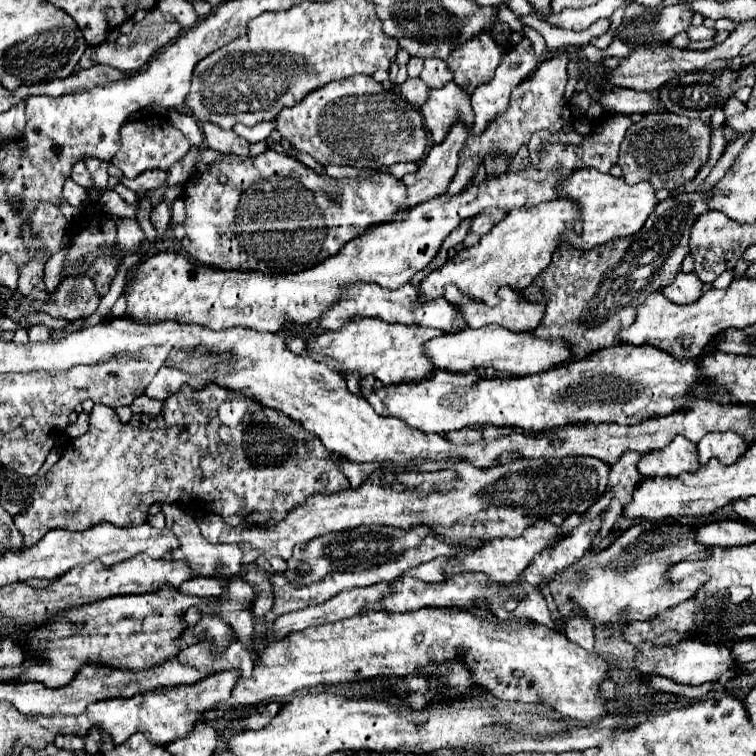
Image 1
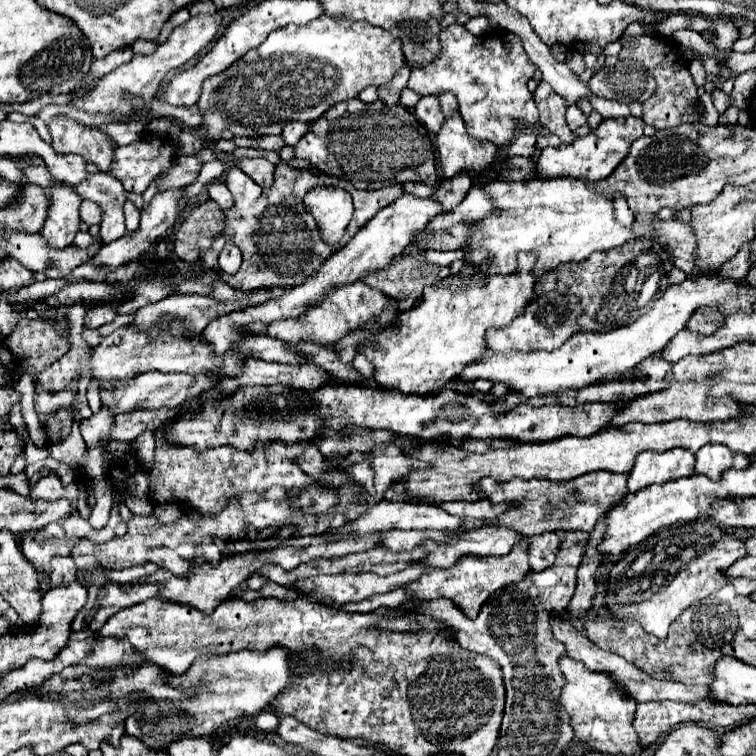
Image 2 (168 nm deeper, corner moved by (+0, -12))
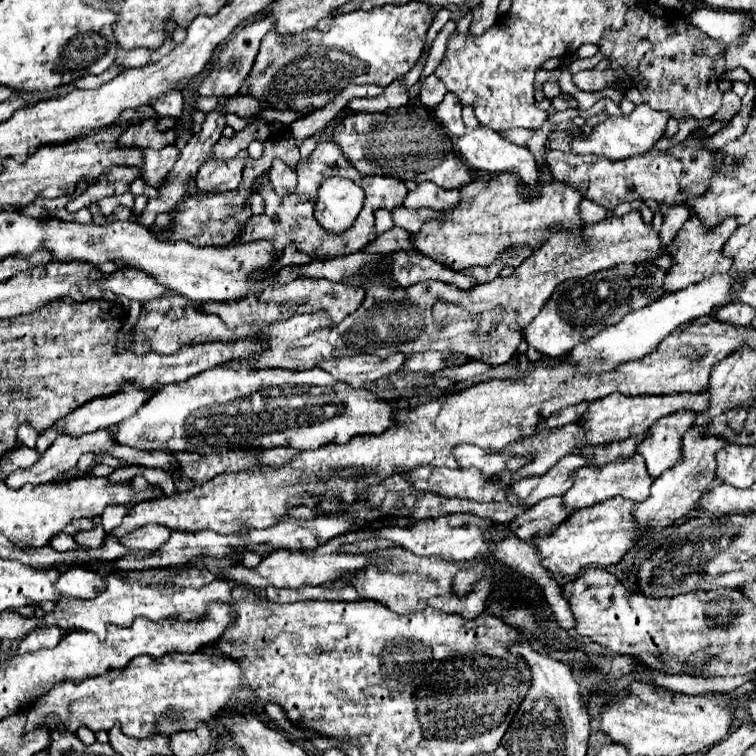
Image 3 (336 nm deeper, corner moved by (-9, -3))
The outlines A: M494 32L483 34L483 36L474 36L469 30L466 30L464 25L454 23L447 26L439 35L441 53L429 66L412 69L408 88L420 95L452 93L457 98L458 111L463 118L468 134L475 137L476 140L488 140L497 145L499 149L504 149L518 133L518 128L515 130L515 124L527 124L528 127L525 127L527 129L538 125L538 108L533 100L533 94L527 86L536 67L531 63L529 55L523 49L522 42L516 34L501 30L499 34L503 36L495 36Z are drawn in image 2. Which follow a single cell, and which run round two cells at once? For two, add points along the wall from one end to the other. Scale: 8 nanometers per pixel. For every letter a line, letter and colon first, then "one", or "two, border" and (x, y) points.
A: one

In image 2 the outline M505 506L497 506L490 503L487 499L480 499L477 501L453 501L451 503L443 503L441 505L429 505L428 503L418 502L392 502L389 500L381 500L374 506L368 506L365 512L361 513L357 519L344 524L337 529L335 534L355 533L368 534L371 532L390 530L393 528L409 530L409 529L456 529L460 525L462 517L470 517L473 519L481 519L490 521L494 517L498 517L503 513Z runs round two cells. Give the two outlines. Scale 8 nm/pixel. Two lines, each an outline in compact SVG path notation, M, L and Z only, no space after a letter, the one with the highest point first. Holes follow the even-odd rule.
M482 498L471 502L453 501L451 503L443 503L438 505L438 507L452 516L459 516L460 518L470 517L487 521L498 517L505 510L505 506L497 506Z
M381 500L374 506L368 506L365 512L361 513L357 519L344 524L337 529L335 534L342 533L355 533L355 534L368 534L371 532L390 530L393 528L409 530L409 529L456 529L460 525L461 518L459 516L452 516L447 514L445 510L439 508L438 505L429 505L428 503L418 502L392 502L389 500Z

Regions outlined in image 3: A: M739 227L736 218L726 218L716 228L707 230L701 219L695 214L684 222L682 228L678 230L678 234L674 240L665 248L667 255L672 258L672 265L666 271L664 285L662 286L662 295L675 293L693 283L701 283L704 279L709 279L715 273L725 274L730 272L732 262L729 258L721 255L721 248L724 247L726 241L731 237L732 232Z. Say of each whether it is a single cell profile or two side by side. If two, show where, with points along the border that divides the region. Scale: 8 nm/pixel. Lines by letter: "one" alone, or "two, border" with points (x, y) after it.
A: one

